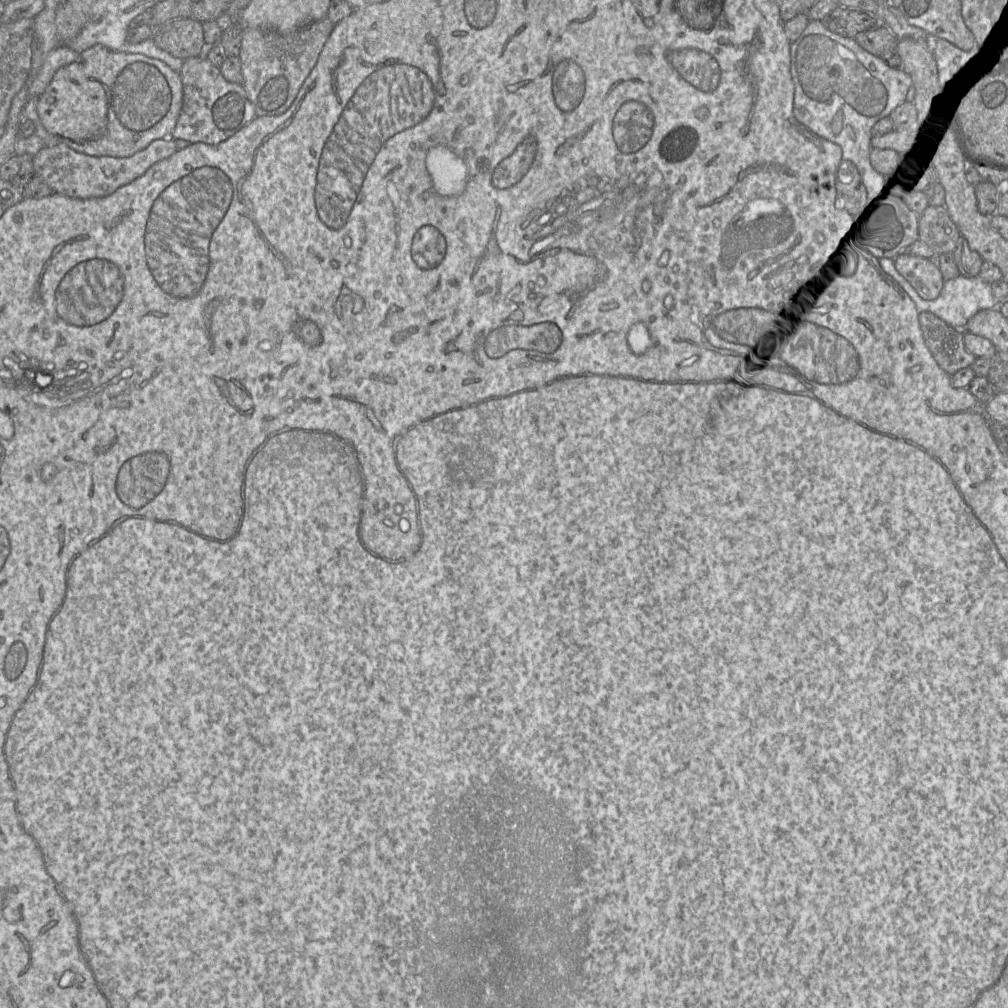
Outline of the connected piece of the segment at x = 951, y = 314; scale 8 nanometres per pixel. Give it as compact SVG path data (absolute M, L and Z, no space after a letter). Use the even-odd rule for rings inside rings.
M878 256L878 262L882 269L892 276L909 295L916 305L918 313L922 311L931 312L954 329L966 329L965 326L968 320L977 312L984 309L997 308L1001 303L1000 300L993 296L990 284L982 280L979 276L964 277L962 275L944 281L943 288L936 299L925 300L918 295L910 283L897 271L893 258Z

